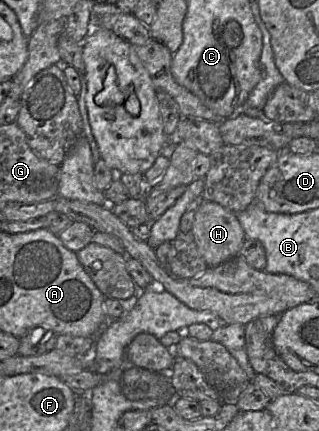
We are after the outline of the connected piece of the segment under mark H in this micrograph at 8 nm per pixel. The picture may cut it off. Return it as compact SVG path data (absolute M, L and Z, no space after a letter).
M205 199L196 209L191 232L209 268L238 256L246 238L235 213Z

